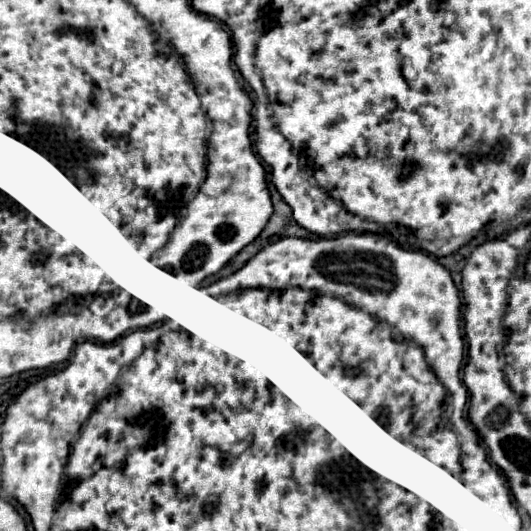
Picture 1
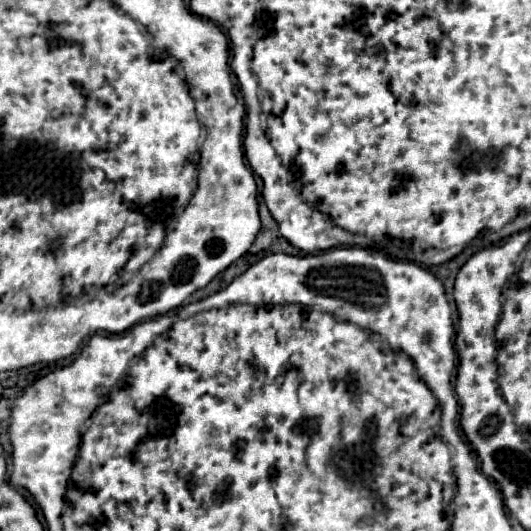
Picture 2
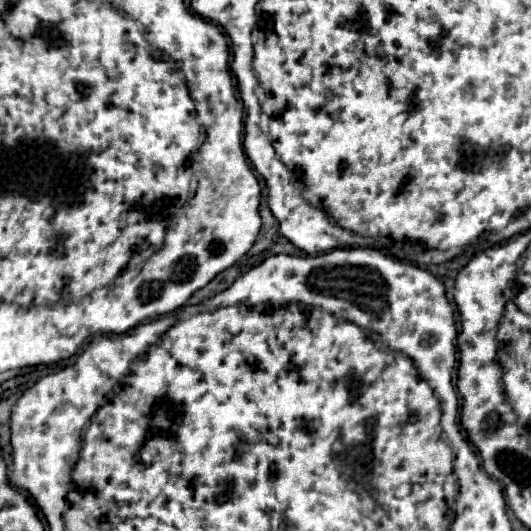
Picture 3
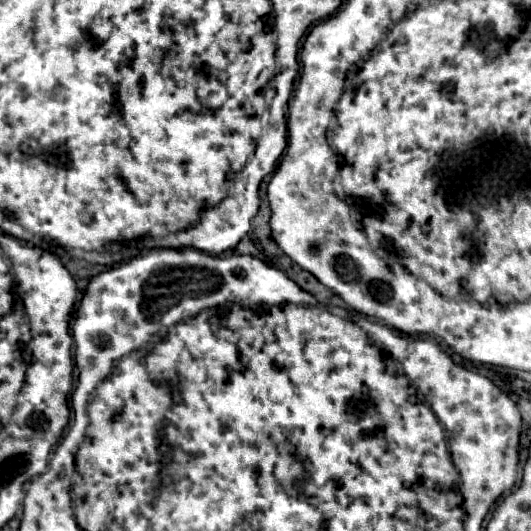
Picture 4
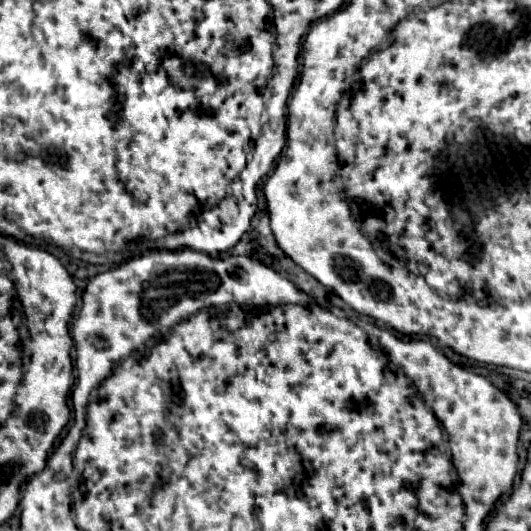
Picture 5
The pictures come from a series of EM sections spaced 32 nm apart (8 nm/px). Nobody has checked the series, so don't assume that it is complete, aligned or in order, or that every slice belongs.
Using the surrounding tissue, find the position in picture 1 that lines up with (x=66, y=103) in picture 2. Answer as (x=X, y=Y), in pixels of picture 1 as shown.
(x=78, y=90)

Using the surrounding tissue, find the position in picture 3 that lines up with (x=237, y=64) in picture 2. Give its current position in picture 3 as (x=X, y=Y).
(x=237, y=64)

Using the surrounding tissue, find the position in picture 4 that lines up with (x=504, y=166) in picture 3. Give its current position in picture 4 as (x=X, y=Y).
(x=26, y=166)

